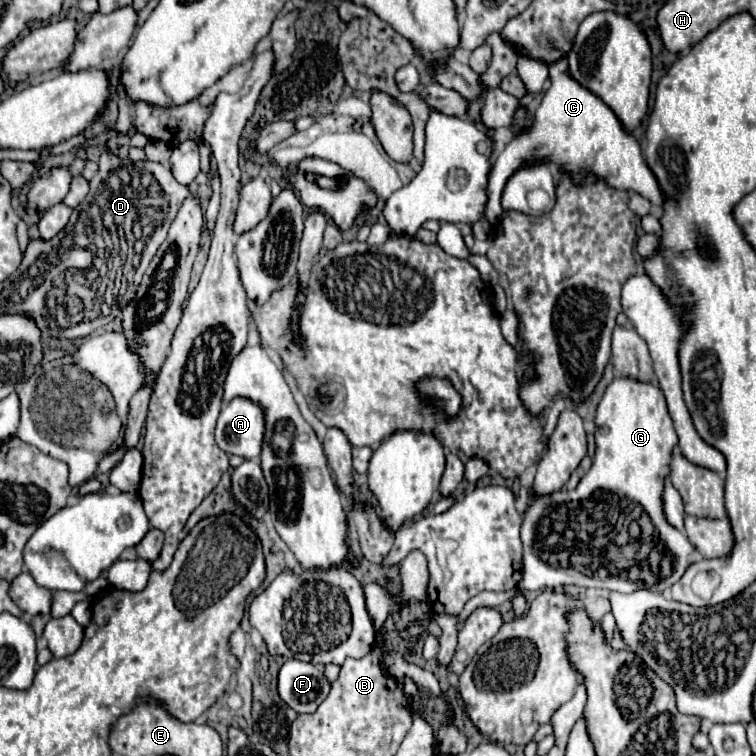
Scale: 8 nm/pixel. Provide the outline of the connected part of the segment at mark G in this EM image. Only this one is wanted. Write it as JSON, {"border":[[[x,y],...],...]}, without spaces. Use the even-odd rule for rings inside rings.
{"border":[[[618,376],[606,388],[604,398],[596,410],[596,456],[588,474],[580,480],[574,492],[568,496],[534,494],[528,496],[528,510],[522,520],[522,542],[524,542],[524,568],[520,590],[542,590],[546,586],[582,586],[582,588],[606,588],[628,594],[628,590],[646,588],[654,592],[664,592],[672,588],[688,570],[690,554],[694,546],[684,532],[672,528],[664,520],[662,512],[662,488],[668,476],[668,462],[678,436],[668,414],[668,404],[664,392],[654,382],[640,382],[628,376]],[[656,542],[664,542],[674,556],[672,568],[662,572],[660,554]]]}

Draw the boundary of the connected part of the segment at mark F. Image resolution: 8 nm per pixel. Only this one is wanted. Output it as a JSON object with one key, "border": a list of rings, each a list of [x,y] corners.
{"border":[[[288,660],[278,674],[280,698],[298,714],[314,712],[330,692],[324,670],[310,662]]]}

